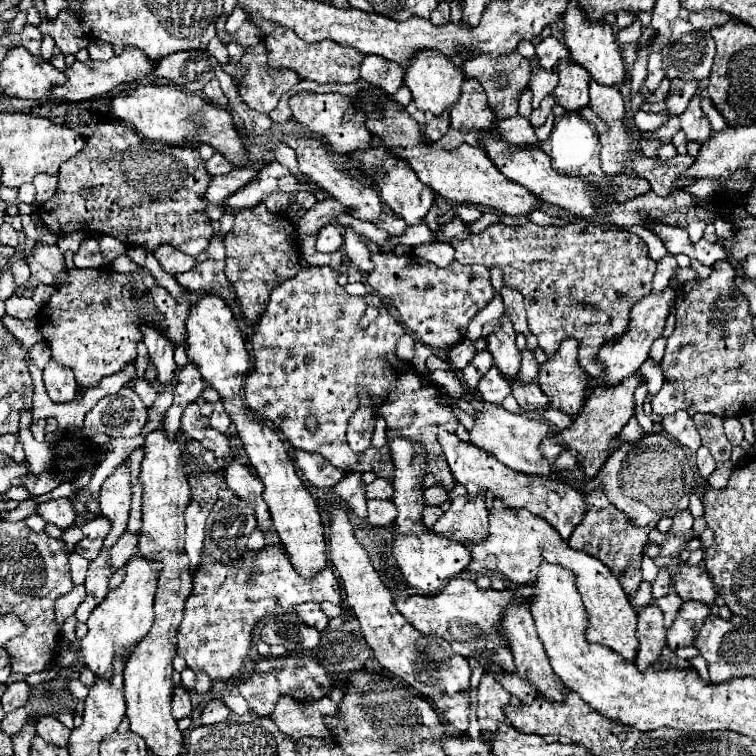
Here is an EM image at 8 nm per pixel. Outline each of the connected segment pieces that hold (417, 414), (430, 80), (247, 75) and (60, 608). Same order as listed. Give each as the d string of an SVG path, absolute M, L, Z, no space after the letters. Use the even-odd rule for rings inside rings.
M309 267L309 269L301 269L293 279L285 279L281 285L277 285L271 291L267 309L263 311L259 323L255 325L255 333L251 337L255 361L245 379L245 389L243 389L245 403L257 413L261 413L263 417L267 417L275 429L283 431L283 435L293 447L309 451L309 453L321 453L331 465L335 465L341 471L351 473L351 471L371 471L372 469L378 477L392 481L393 465L388 444L380 450L372 447L372 455L355 455L351 447L347 445L347 437L345 437L347 421L357 409L359 389L365 387L372 397L375 416L385 419L386 427L393 432L393 435L409 437L421 443L423 447L427 447L429 463L427 463L427 475L423 479L425 487L439 481L451 491L455 485L455 479L445 463L441 445L437 443L435 425L447 425L447 431L455 431L457 417L453 415L451 409L437 403L435 399L437 387L433 383L421 379L409 363L397 359L395 343L405 333L405 329L399 321L395 321L389 315L381 299L377 295L353 297L337 283L337 279L339 279L337 269ZM367 305L375 305L379 309L379 317L367 329L361 329L359 321L365 315ZM307 417L313 417L317 421L315 431L307 427L305 423Z
M421 49L411 55L411 59L405 67L403 83L413 93L413 101L417 105L417 109L431 111L433 115L441 115L441 111L451 109L451 105L459 99L459 95L461 95L459 87L461 87L463 79L465 79L465 73L457 71L445 55L439 55L439 51L433 51L433 49Z
M263 41L257 43L257 45L253 45L253 47L245 47L241 59L235 65L237 65L235 85L239 89L239 95L241 95L243 103L247 103L251 109L255 109L259 113L271 113L277 107L281 95L287 93L287 91L291 91L295 85L301 83L301 79L293 71L289 71L289 69L279 69L277 75L269 73L267 45Z
M79 585L79 587L73 587L71 593L57 599L57 603L55 603L55 623L57 623L57 627L63 627L65 619L75 613L75 609L83 601L83 597L85 597L85 587Z

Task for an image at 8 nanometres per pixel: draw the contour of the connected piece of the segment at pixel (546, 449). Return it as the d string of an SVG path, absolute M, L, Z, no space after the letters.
M631 375L629 379L623 379L617 387L609 387L609 391L601 391L601 387L597 391L593 391L585 399L585 405L583 405L581 413L573 417L571 427L563 429L563 431L557 431L557 433L553 433L553 435L549 435L541 441L539 451L543 453L543 457L549 463L555 463L561 451L573 449L573 451L577 451L577 461L581 465L581 471L583 471L585 479L591 481L609 457L607 455L609 439L613 439L613 435L617 435L617 431L621 431L621 427L633 415L633 409L635 409L633 391L635 391L637 385L639 385L639 375Z

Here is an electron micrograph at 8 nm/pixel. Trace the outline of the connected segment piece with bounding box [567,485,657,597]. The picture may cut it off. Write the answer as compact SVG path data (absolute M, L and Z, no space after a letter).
M595 487L593 491L585 493L585 503L587 503L587 513L583 521L573 529L569 537L569 547L577 551L585 551L593 557L597 557L601 563L605 563L617 577L621 587L629 597L633 597L639 589L641 583L641 559L643 559L643 549L649 543L649 533L657 527L657 523L649 523L645 527L637 527L629 521L629 517L617 509L609 499L605 497L603 487Z

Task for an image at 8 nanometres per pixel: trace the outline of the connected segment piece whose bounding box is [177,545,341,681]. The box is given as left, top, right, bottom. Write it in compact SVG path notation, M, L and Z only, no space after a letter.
M267 545L259 551L245 551L237 563L217 563L211 557L203 557L193 576L193 593L185 604L185 617L179 625L177 634L177 654L185 659L187 667L195 673L207 673L211 681L229 681L235 679L237 673L247 663L247 655L253 641L253 629L259 621L273 617L275 613L291 611L301 603L341 603L341 587L331 571L331 567L321 569L311 579L305 579L289 561L289 553L283 545Z

